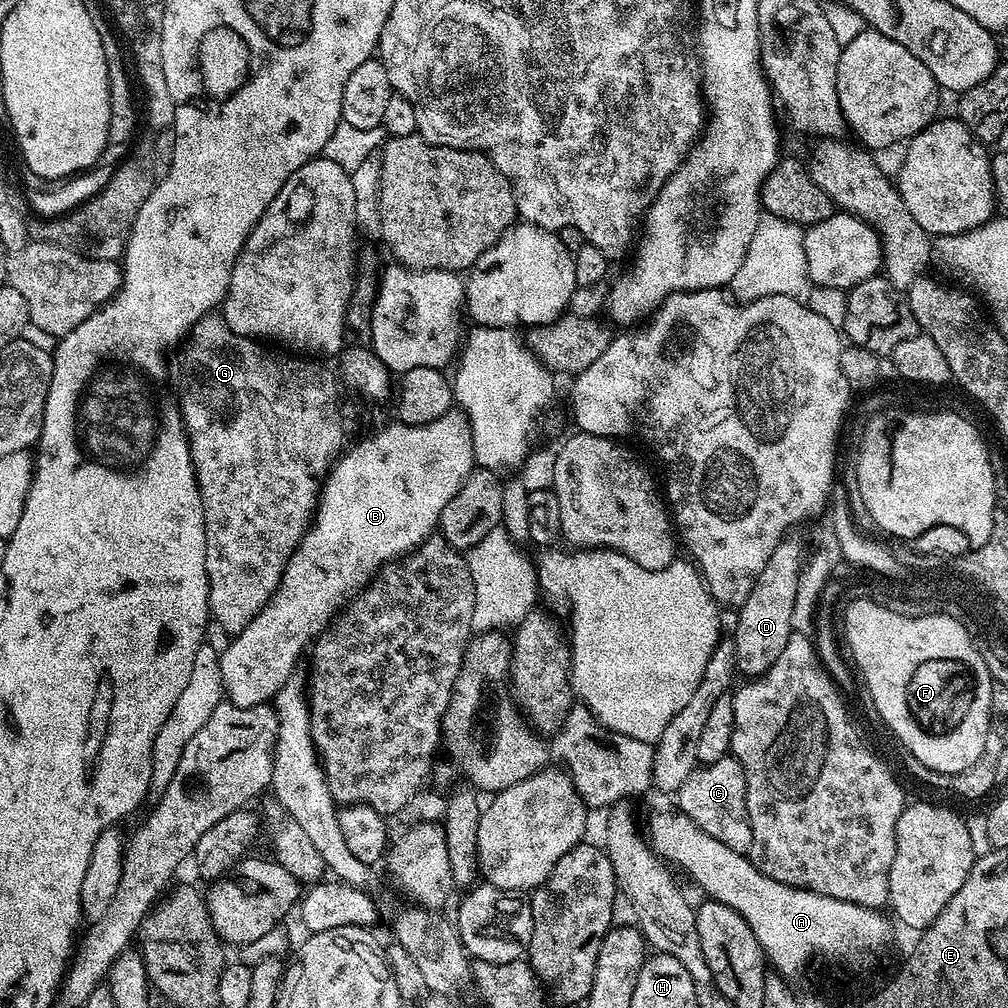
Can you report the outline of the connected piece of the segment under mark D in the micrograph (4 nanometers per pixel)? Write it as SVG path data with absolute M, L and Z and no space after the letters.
M793 538L781 540L774 554L766 562L760 577L754 582L750 594L740 605L736 616L736 633L730 636L736 647L736 667L744 678L763 676L774 662L778 662L786 642L793 636L791 614L794 611L795 594L799 589L800 575L806 564L806 552Z

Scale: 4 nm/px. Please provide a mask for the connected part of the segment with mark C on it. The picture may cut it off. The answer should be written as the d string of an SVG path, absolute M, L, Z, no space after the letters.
M733 756L715 764L698 766L687 776L676 793L677 809L691 818L704 833L710 834L735 852L747 853L752 846L753 830L746 802L746 782L743 766Z

